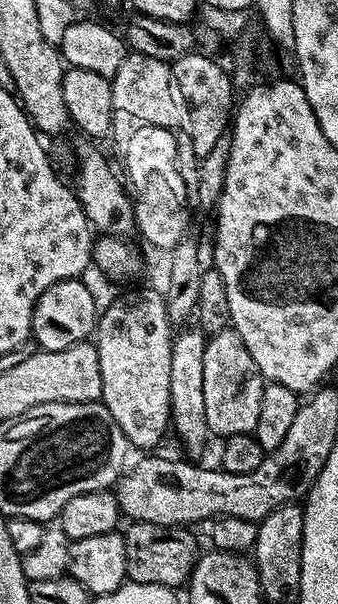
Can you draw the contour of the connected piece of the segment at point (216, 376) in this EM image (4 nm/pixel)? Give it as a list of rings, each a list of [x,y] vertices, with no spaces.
[[[233,329],[210,336],[204,349],[205,418],[212,436],[249,435],[261,417],[261,393],[265,386],[245,341]]]

